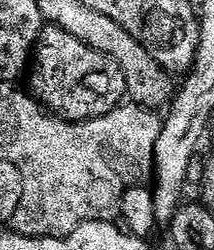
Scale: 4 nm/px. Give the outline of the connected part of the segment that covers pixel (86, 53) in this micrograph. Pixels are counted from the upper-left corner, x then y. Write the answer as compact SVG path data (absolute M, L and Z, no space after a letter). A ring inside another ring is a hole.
M48 26L41 39L42 42L36 46L33 52L35 76L31 79L32 88L30 87L30 90L33 92L34 98L41 101L44 108L50 109L56 116L62 117L64 120L83 123L86 119L105 117L124 102L127 95L125 77L109 56L89 49L89 45L85 45L85 41L77 41L77 37L65 33L60 27Z

